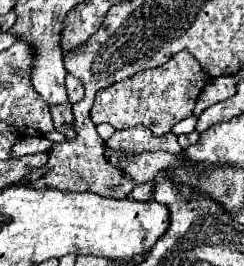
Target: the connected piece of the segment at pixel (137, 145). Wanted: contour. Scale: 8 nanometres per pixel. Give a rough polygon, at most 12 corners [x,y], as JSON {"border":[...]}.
{"border":[[145,126],[117,130],[105,142],[113,150],[165,151],[183,148],[173,132],[155,136]]}

